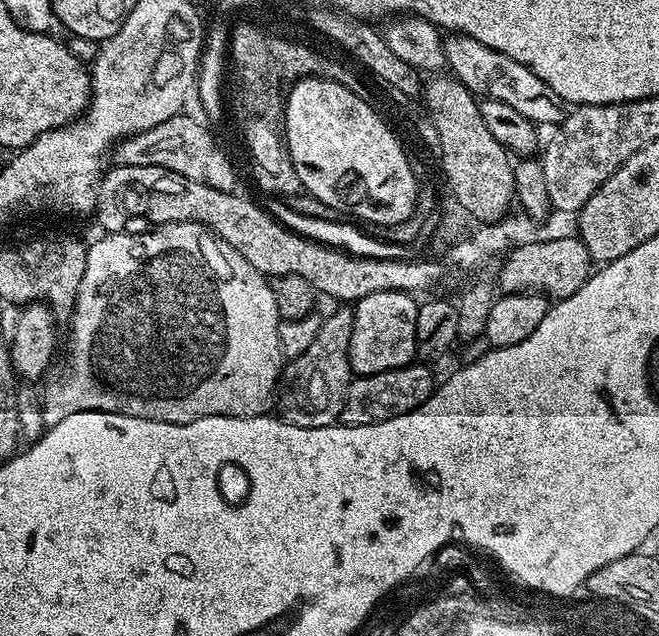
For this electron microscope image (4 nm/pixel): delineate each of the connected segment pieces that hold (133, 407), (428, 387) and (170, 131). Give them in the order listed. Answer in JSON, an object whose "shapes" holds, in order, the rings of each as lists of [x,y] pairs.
{"shapes":[[[[192,222],[158,224],[147,230],[110,232],[101,237],[101,240],[88,244],[86,270],[82,274],[82,282],[78,286],[78,294],[70,317],[72,333],[68,336],[68,353],[64,356],[64,365],[47,377],[48,385],[42,388],[45,425],[57,424],[62,422],[62,418],[79,412],[121,412],[134,418],[150,418],[154,422],[171,424],[194,422],[203,416],[265,415],[269,411],[268,403],[271,400],[273,403],[278,381],[282,376],[282,368],[280,372],[282,357],[278,346],[278,326],[282,317],[269,277],[254,270],[254,266],[250,266],[250,262],[246,262],[246,258],[242,258],[238,250],[231,248],[225,240],[221,240],[201,224]]],[[[413,362],[394,370],[382,370],[382,374],[356,376],[349,382],[344,395],[339,423],[362,426],[386,422],[386,418],[398,418],[398,414],[406,414],[422,406],[422,402],[431,398],[438,387],[438,380],[432,377],[428,368],[431,367],[427,363]]],[[[187,114],[170,118],[150,130],[140,132],[137,136],[126,137],[115,145],[115,156],[115,163],[119,166],[162,166],[186,178],[194,178],[194,182],[214,186],[214,190],[236,192],[238,188],[236,172],[232,169],[227,154],[216,145],[215,138]]]]}

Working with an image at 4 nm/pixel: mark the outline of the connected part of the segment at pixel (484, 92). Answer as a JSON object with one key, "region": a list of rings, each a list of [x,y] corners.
{"region":[[[459,34],[445,35],[444,63],[447,71],[461,80],[477,98],[487,97],[490,100],[506,102],[506,106],[518,110],[522,118],[537,126],[560,126],[565,123],[565,105],[558,98],[558,94],[554,94],[554,90],[550,90],[550,86],[542,82],[538,74],[534,74],[534,70],[522,66],[522,62],[514,62],[514,58],[506,58],[506,54],[498,54],[498,50],[490,50],[490,46],[484,46],[474,38]]]}

